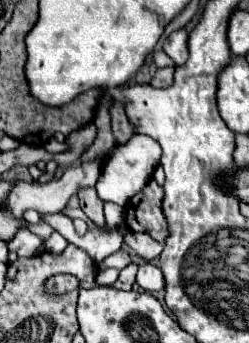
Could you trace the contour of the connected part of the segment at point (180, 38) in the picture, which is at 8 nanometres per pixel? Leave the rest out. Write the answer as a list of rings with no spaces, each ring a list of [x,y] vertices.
[[[184,27],[172,31],[170,37],[168,37],[166,43],[164,43],[164,51],[166,51],[166,55],[168,55],[176,65],[186,63],[186,59],[188,59],[188,31],[186,31]]]

